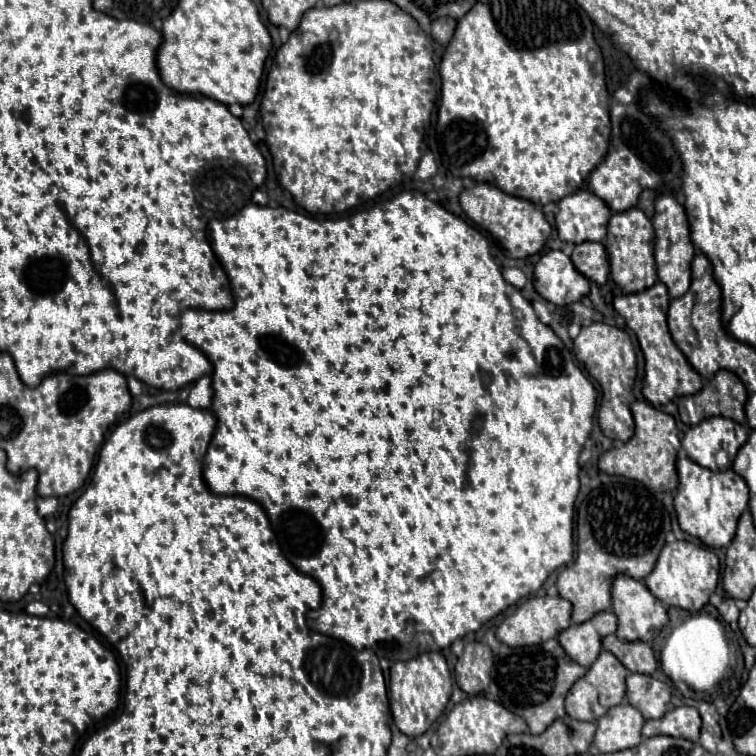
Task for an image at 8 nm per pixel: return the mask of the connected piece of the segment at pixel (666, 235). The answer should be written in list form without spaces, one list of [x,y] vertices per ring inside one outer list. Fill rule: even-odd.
[[[661,194],[655,198],[655,216],[653,216],[653,228],[655,228],[655,264],[657,264],[657,278],[667,286],[671,298],[679,298],[689,290],[691,280],[691,260],[693,260],[693,244],[689,238],[689,222],[685,216],[683,206],[667,194]]]

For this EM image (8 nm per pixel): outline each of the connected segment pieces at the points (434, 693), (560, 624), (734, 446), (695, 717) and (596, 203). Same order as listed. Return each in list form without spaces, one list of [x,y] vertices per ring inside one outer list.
[[[425,652],[413,660],[397,662],[391,668],[388,684],[389,706],[397,728],[411,738],[427,732],[427,728],[443,714],[451,698],[451,684],[447,660],[439,652]]]
[[[531,596],[523,604],[517,606],[517,610],[507,616],[497,632],[495,638],[507,646],[531,646],[531,644],[543,644],[549,638],[555,638],[561,630],[569,628],[571,624],[571,604],[569,600],[561,596]]]
[[[723,416],[703,420],[697,426],[691,426],[685,432],[681,446],[685,448],[687,456],[705,466],[718,470],[715,455],[721,448],[729,452],[729,458],[737,454],[737,450],[747,440],[747,428],[735,420],[725,420]]]
[[[679,706],[667,712],[659,720],[647,720],[641,734],[645,738],[649,736],[677,736],[677,738],[687,738],[691,742],[699,740],[699,730],[701,730],[701,716],[697,708],[693,706]]]
[[[579,190],[561,198],[557,206],[559,212],[555,214],[555,226],[563,242],[581,244],[587,240],[605,240],[611,212],[599,196],[593,196],[589,190]]]

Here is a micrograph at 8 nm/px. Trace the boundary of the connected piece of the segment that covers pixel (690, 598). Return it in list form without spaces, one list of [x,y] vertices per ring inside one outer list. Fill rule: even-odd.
[[[675,540],[663,546],[653,572],[645,578],[645,584],[651,590],[651,594],[663,604],[695,612],[701,610],[707,604],[709,596],[715,592],[719,582],[719,570],[719,558],[713,552],[687,540]]]

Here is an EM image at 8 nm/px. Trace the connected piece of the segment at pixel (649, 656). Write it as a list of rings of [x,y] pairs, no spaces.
[[[615,634],[605,636],[603,648],[613,652],[629,672],[653,674],[657,668],[653,650],[647,642],[623,642]]]

